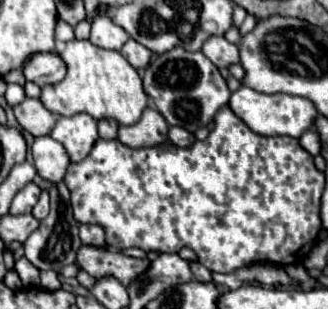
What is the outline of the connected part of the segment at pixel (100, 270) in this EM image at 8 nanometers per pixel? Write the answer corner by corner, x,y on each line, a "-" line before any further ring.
81,245
77,251
77,263
93,277
115,275
115,279
127,285
139,275
139,271
143,271
143,267
147,267
149,259
127,257
121,251
111,251
107,247

